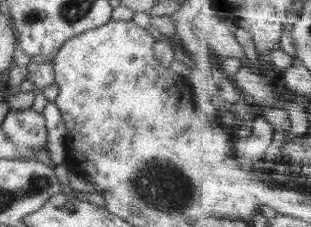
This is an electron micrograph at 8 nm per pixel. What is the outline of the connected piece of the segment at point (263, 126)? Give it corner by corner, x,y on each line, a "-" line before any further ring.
258,116
252,123
253,133
247,139
237,139
238,150
242,156
248,156
248,158
242,158
246,162
240,162
240,164
252,164
254,162
260,162
260,160
269,158
269,149
271,148
272,140
274,140
274,132
276,132
276,126
272,122
268,122
265,117

